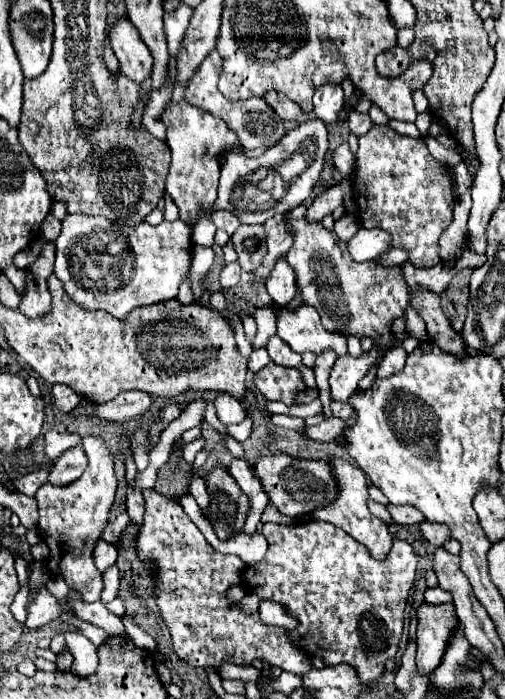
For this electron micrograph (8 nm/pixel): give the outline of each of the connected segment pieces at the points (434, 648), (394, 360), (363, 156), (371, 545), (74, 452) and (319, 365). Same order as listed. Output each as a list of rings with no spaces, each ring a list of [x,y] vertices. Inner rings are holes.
[[[421,604],[417,608],[417,670],[421,676],[429,676],[441,662],[441,652],[457,628],[457,616],[453,604]]]
[[[401,344],[397,348],[393,348],[393,352],[389,352],[389,356],[385,356],[385,360],[379,362],[375,378],[383,380],[383,378],[389,378],[389,376],[397,374],[403,368],[403,364],[405,364],[405,356],[407,356],[407,352],[403,350]]]
[[[373,126],[365,136],[359,138],[357,166],[353,176],[353,202],[359,224],[365,228],[377,226],[391,234],[391,248],[409,252],[409,262],[439,262],[439,238],[453,222],[453,206],[457,202],[455,186],[451,180],[451,168],[433,158],[427,150],[425,138],[401,136],[389,126]]]
[[[331,458],[329,460],[329,466],[333,470],[333,476],[335,476],[335,482],[337,482],[337,488],[339,488],[339,494],[337,498],[315,510],[313,516],[317,520],[323,520],[323,522],[331,522],[331,524],[339,524],[345,532],[349,532],[355,540],[359,540],[361,544],[365,544],[369,548],[369,552],[373,552],[373,556],[381,558],[385,556],[385,552],[389,552],[391,548],[391,534],[389,534],[389,522],[381,520],[381,518],[375,518],[369,508],[367,508],[367,500],[369,500],[369,482],[367,482],[367,476],[363,474],[361,468],[341,460],[341,458]]]
[[[81,446],[69,448],[51,466],[49,482],[59,484],[59,486],[71,484],[73,480],[81,478],[81,474],[85,472],[85,466],[87,466],[87,456],[85,456],[83,448]]]
[[[325,350],[325,352],[317,354],[317,362],[313,366],[315,378],[317,378],[317,387],[320,391],[319,399],[325,408],[325,416],[331,416],[329,376],[335,360],[337,360],[337,354],[333,354],[331,350]]]

